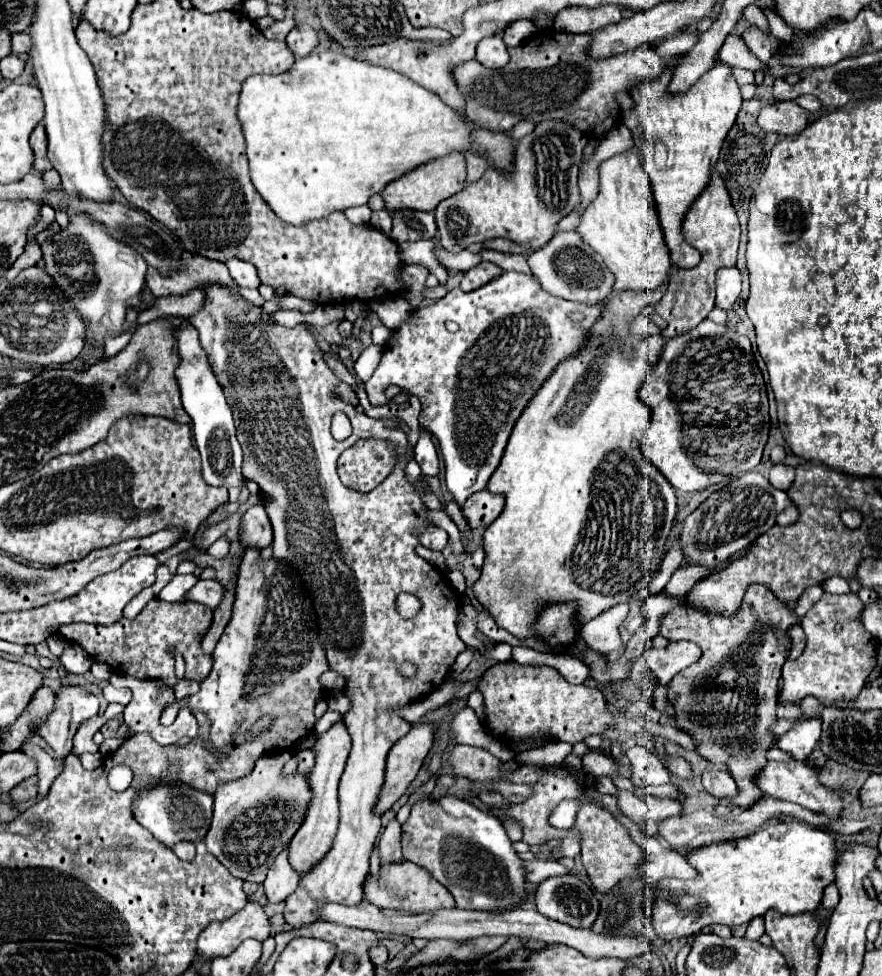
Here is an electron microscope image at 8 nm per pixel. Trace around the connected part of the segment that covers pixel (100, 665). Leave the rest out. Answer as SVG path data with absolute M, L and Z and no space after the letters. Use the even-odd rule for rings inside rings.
M94 662L92 664L92 676L100 682L108 680L112 676L112 668L108 668L108 664L104 664L104 662Z

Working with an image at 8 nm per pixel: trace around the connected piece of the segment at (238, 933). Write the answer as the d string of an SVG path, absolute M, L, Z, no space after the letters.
M248 900L244 910L224 922L212 922L198 936L198 954L208 960L228 956L242 940L256 938L264 942L270 936L270 920L256 900Z

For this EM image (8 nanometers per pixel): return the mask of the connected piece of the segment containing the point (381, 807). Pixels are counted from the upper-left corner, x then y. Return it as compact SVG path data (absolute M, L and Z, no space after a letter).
M416 724L390 748L386 760L386 780L376 804L376 812L386 812L404 794L406 786L416 778L426 754L432 748L434 734L434 724Z

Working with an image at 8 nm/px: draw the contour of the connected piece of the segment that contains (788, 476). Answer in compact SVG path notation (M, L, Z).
M780 464L780 466L774 466L770 470L770 484L780 488L780 490L788 490L792 480L794 480L794 468L792 466L786 466L786 464Z

